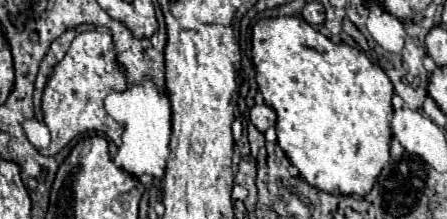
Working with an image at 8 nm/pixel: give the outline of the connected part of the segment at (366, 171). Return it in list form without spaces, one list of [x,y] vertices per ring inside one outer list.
[[[301,16],[259,20],[253,28],[251,54],[255,80],[263,100],[277,112],[277,144],[299,170],[299,176],[313,188],[329,194],[365,196],[389,162],[393,84],[363,52],[343,42],[333,44]]]

